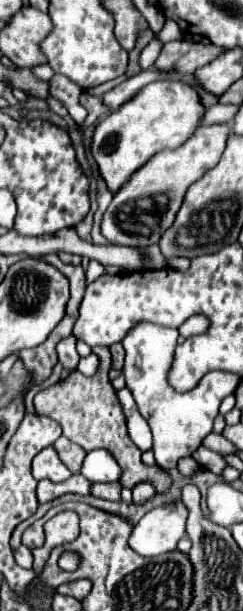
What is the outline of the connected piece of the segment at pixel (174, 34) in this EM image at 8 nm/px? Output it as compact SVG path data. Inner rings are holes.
M166 20L166 26L164 26L164 30L158 34L158 40L160 40L162 44L166 44L166 42L172 42L172 40L182 40L182 38L184 38L184 34L180 32L178 24L176 24L176 22L172 22L172 20Z

